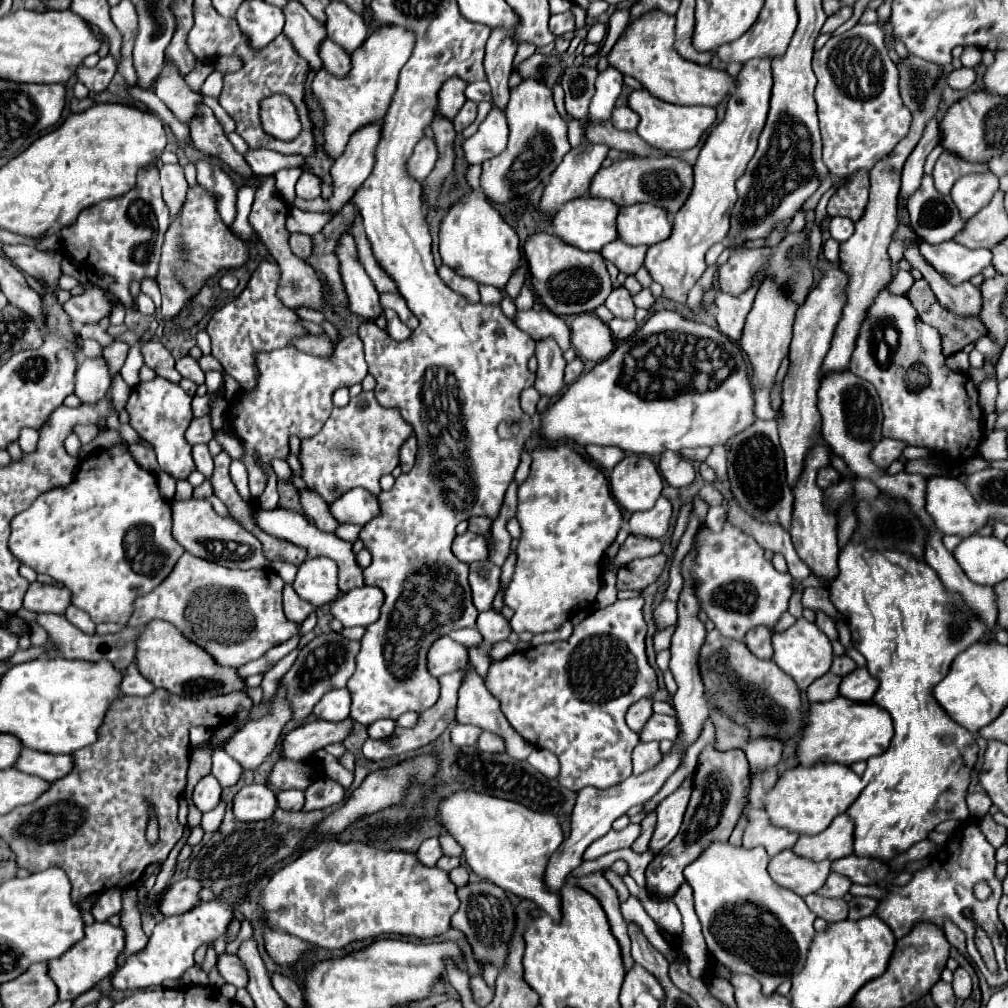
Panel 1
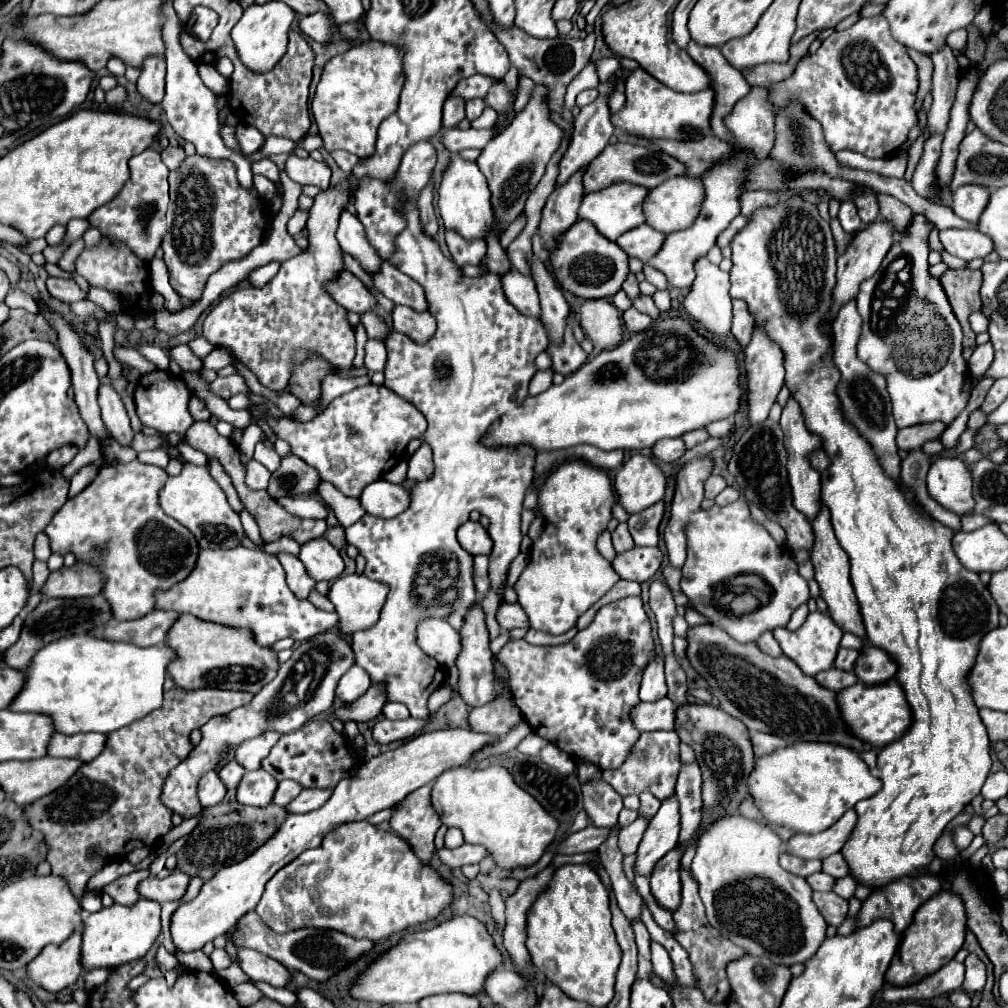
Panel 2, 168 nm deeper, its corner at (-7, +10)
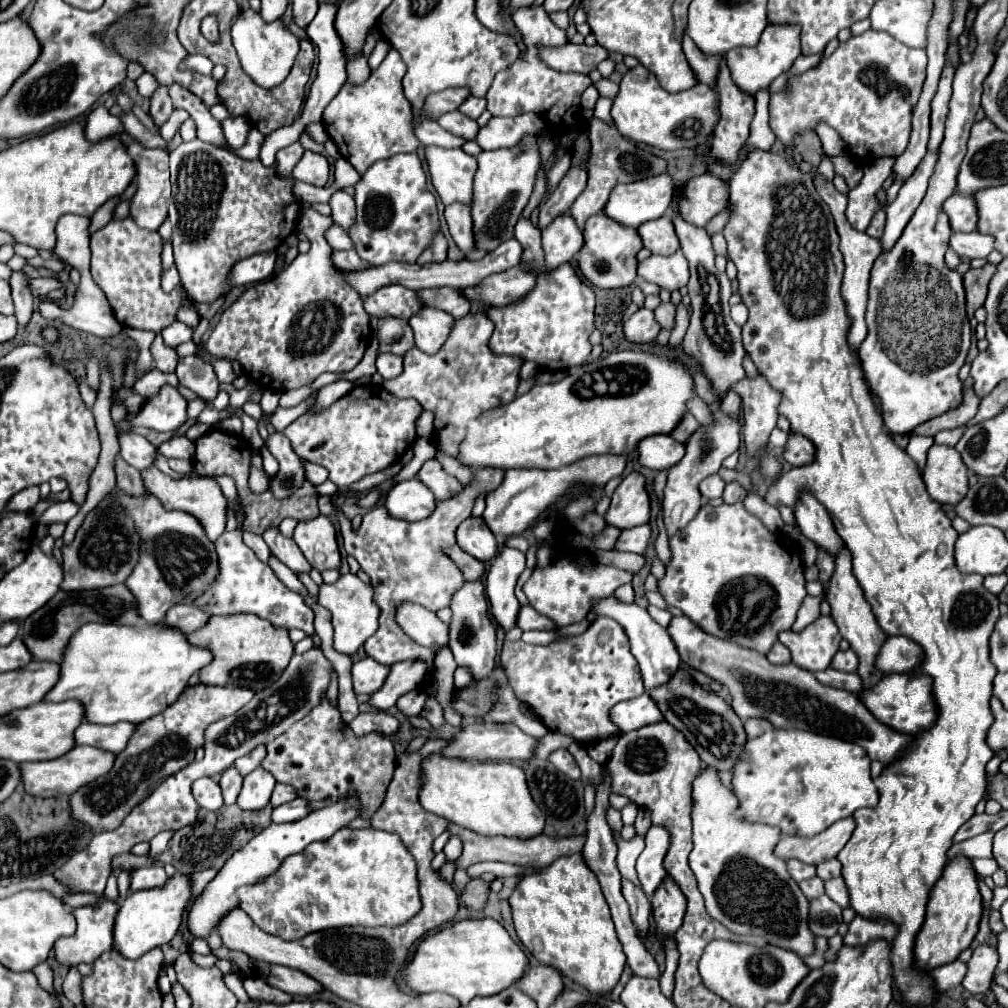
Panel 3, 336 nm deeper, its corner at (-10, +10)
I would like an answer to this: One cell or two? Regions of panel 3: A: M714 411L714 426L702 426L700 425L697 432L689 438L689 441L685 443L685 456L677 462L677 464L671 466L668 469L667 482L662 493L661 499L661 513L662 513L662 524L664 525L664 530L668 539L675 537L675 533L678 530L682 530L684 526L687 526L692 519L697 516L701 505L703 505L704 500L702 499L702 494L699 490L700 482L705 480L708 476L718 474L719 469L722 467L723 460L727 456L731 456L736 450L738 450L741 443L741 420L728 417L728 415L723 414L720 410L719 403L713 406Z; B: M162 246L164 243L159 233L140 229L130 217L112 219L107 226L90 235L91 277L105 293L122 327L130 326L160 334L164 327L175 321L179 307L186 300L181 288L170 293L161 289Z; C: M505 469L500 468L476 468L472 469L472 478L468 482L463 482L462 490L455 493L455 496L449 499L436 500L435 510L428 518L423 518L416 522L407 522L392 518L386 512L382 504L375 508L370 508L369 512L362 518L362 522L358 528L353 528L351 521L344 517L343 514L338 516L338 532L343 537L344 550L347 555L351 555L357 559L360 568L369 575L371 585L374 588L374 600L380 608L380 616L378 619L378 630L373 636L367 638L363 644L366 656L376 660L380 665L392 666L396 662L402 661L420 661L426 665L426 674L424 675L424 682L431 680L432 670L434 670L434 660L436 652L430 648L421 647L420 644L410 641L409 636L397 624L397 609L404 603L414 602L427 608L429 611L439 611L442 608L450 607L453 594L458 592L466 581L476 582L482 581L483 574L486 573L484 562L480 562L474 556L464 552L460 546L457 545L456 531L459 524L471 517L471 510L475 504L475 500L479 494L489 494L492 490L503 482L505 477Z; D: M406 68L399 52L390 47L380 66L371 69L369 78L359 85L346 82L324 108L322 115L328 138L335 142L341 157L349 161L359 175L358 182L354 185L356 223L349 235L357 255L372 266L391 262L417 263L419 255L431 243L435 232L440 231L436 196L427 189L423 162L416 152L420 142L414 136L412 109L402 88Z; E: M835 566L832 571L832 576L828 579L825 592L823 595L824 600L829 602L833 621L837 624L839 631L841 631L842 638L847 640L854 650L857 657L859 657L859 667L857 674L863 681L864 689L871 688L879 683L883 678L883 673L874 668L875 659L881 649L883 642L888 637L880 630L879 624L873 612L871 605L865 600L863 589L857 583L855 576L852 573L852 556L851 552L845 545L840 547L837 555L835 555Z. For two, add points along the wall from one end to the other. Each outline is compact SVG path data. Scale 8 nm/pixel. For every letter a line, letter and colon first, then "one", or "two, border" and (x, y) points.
A: one
B: one
C: two, border (456, 545), (452, 545), (445, 553), (458, 567), (466, 580)
D: two, border (415, 151), (399, 152), (385, 159), (378, 160), (359, 176)
E: one

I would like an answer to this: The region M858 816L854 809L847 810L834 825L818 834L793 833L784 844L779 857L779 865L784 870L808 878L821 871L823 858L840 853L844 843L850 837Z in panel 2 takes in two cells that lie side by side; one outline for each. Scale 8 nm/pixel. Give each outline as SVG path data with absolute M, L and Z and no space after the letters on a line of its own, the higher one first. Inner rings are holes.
M854 809L847 810L834 825L818 834L793 833L783 850L802 860L823 860L828 855L840 853L850 837L858 816Z
M784 850L779 857L779 865L784 870L794 874L795 876L801 876L802 878L808 878L808 876L821 871L821 860L802 860L800 857L796 857L793 854L788 854Z

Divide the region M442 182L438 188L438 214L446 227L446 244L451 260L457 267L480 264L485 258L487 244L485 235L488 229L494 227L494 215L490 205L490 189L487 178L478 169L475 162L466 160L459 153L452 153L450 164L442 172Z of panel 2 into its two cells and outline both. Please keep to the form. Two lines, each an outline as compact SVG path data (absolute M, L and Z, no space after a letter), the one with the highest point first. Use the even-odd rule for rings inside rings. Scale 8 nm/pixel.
M452 153L450 164L442 172L441 181L437 209L446 229L456 230L456 233L468 240L485 239L488 229L494 227L494 215L490 205L491 194L487 178L480 172L478 165L460 157L459 153Z
M446 229L446 244L451 260L456 263L457 267L464 265L477 265L480 264L483 258L485 258L487 252L487 244L485 239L476 238L468 240L461 237L456 230Z

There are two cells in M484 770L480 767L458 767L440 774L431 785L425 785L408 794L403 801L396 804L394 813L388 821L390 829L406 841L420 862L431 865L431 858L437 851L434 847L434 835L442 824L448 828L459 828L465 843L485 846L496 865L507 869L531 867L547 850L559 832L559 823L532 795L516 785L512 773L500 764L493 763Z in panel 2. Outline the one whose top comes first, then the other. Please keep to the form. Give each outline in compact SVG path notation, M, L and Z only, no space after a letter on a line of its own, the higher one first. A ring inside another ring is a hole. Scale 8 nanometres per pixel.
M493 763L484 770L480 767L458 767L440 774L432 783L431 804L440 815L442 824L459 828L465 843L485 846L496 865L507 869L531 867L547 850L559 832L559 823L532 795L516 785L512 773L500 764Z
M432 784L420 787L396 804L388 821L390 829L406 841L420 862L431 865L437 851L434 835L442 825L440 815L432 808Z

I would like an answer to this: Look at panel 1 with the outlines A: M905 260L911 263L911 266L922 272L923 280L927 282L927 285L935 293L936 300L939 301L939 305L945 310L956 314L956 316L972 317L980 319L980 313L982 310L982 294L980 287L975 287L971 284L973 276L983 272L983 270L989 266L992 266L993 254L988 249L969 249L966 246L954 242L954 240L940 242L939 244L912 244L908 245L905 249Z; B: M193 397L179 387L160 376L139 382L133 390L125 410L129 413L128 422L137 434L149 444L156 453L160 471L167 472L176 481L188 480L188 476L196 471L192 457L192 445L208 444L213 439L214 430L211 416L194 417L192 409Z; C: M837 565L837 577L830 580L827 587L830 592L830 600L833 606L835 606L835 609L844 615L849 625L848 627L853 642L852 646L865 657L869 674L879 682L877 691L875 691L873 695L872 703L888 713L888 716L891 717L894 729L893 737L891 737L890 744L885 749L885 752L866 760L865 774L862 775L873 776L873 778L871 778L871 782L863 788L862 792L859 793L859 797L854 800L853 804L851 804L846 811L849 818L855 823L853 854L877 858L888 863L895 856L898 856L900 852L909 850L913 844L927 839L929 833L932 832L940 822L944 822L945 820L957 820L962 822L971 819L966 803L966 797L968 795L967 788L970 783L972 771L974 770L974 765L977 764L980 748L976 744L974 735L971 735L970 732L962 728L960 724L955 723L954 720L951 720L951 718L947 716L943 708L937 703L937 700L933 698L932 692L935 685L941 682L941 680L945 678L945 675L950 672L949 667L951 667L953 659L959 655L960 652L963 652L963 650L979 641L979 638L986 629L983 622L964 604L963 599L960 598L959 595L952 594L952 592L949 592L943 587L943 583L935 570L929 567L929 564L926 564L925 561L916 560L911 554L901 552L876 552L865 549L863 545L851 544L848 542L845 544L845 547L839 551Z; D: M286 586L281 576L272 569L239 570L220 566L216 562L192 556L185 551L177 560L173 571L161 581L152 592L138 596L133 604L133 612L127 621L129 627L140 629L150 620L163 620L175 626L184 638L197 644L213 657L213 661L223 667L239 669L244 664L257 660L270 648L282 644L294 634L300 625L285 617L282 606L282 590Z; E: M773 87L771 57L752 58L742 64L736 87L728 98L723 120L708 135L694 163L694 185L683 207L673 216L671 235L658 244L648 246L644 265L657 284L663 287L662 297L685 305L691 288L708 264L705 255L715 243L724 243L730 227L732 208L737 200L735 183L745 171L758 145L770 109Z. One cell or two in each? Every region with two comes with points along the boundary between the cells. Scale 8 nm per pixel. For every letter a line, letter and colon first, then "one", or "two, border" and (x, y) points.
A: two, border (918, 244), (917, 249), (920, 255), (951, 284), (955, 286), (966, 280), (969, 281)
B: two, border (193, 416), (184, 433), (184, 438), (191, 445)
C: one
D: one
E: one

